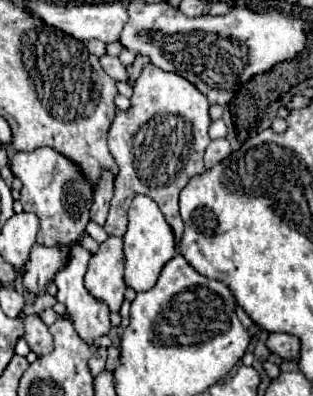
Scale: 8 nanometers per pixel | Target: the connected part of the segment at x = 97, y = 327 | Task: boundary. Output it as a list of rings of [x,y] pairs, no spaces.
[[[70,244],[68,260],[66,260],[64,268],[60,268],[56,272],[54,282],[58,286],[58,294],[56,294],[58,302],[64,302],[66,304],[68,314],[72,316],[74,328],[92,346],[98,336],[108,334],[108,330],[110,330],[110,310],[106,308],[106,304],[102,304],[102,300],[94,300],[94,296],[90,296],[90,292],[86,292],[84,274],[86,274],[88,260],[90,260],[90,252],[86,252],[86,248],[82,248],[82,244]]]

